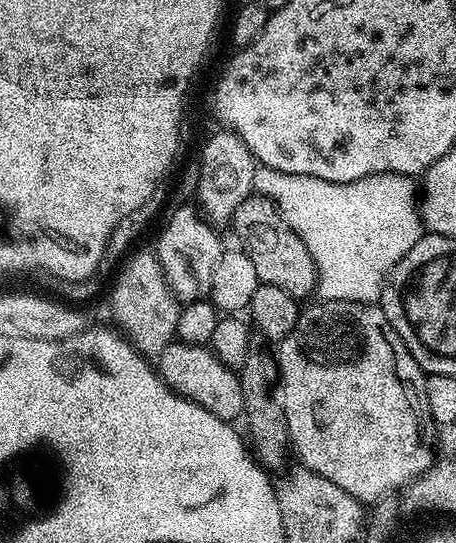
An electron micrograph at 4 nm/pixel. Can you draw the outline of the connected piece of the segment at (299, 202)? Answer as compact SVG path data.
M259 166L255 169L254 191L271 200L305 242L319 275L320 301L376 303L397 262L425 234L416 181L396 172L369 174L353 182L325 182L325 178L285 174Z

